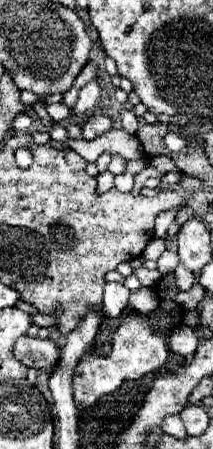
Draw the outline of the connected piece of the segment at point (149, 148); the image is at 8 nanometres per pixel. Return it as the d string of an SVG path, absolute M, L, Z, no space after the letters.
M139 119L139 131L137 137L143 145L145 155L155 157L155 155L163 155L165 153L165 143L163 143L163 135L169 131L167 125L157 123L157 125L149 125L145 119Z

